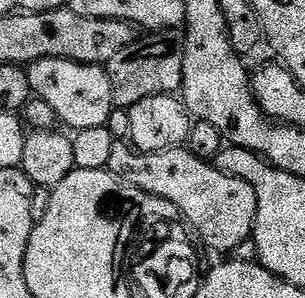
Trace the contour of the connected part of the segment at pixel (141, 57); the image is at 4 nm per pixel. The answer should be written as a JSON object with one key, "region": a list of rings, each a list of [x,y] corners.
{"region":[[[165,37],[138,38],[127,49],[123,49],[107,65],[111,77],[111,93],[113,94],[114,108],[128,109],[137,101],[145,97],[156,95],[176,96],[181,90],[183,81],[183,57],[182,48],[177,47]]]}

